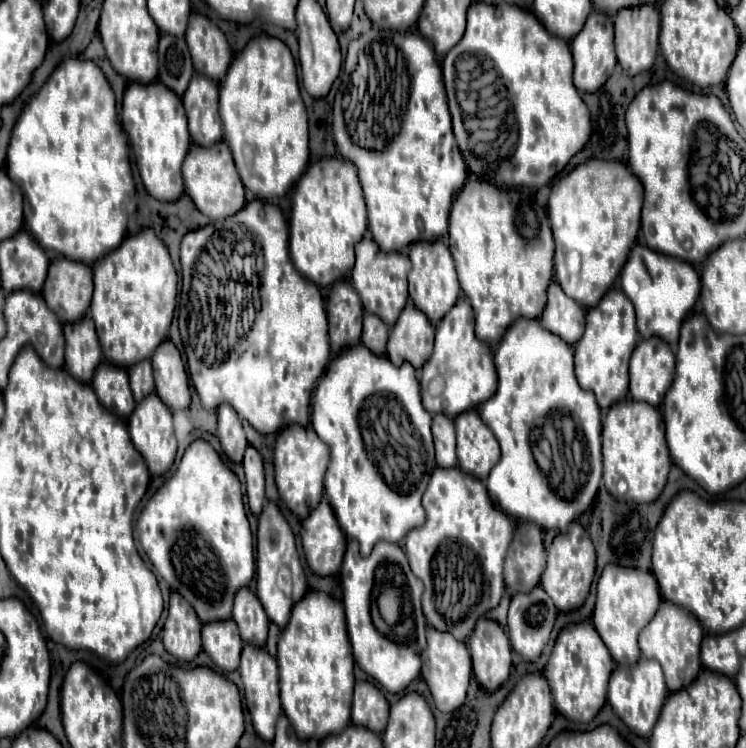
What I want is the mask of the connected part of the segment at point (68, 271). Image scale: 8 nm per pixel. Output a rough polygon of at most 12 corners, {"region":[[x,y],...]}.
{"region":[[50,263],[42,295],[62,323],[90,307],[92,267]]}

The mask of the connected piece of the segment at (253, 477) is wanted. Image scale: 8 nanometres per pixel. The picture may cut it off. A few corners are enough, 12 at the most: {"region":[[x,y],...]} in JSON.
{"region":[[248,445],[244,453],[250,511],[260,515],[264,497],[264,463]]}

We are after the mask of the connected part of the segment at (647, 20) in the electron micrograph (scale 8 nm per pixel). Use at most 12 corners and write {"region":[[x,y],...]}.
{"region":[[654,5],[614,15],[618,63],[636,75],[658,53],[660,13]]}

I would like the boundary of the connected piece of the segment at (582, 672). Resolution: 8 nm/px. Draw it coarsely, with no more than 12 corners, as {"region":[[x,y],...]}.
{"region":[[590,621],[566,625],[544,671],[556,711],[590,723],[616,663]]}

